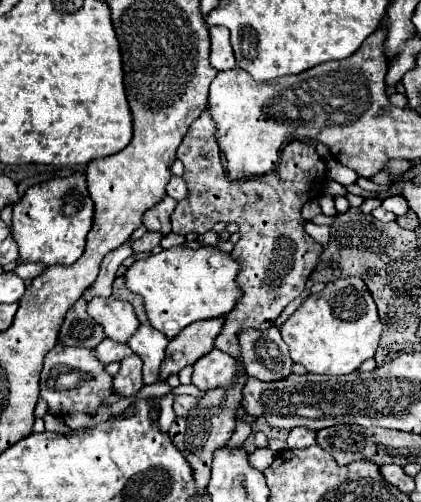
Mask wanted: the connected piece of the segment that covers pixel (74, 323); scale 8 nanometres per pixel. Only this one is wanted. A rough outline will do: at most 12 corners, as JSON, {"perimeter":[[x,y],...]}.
{"perimeter":[[80,298],[60,326],[66,346],[96,348],[104,328]]}

